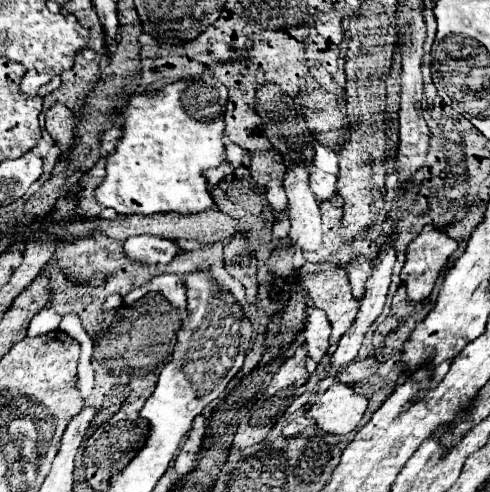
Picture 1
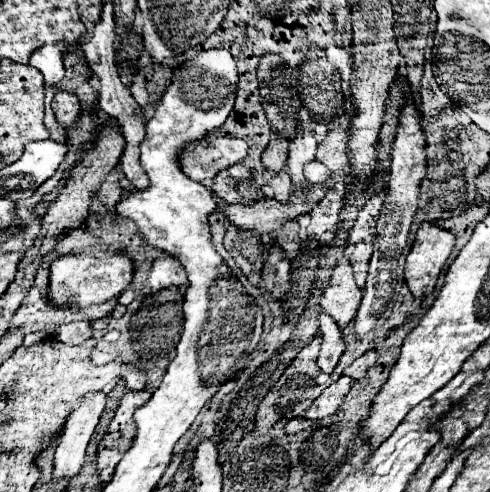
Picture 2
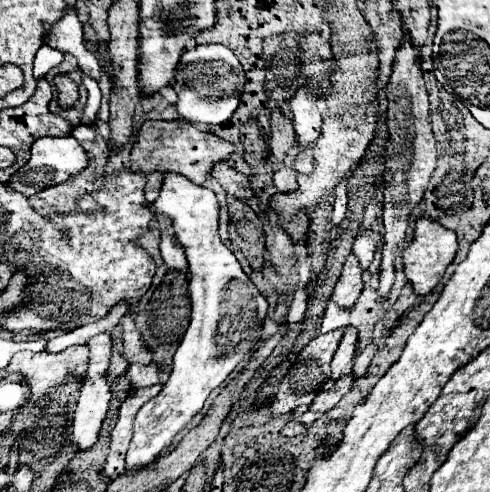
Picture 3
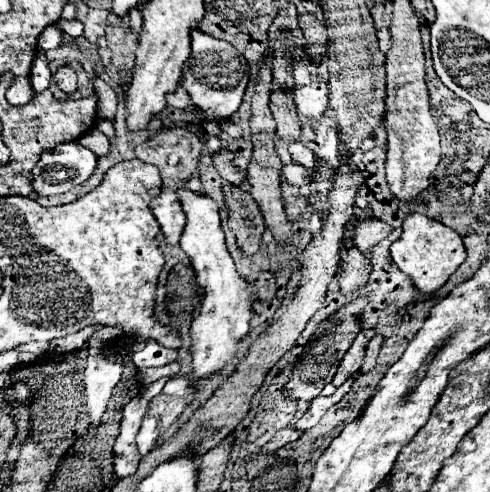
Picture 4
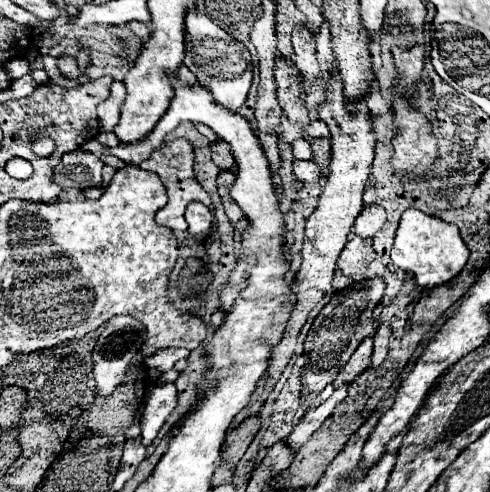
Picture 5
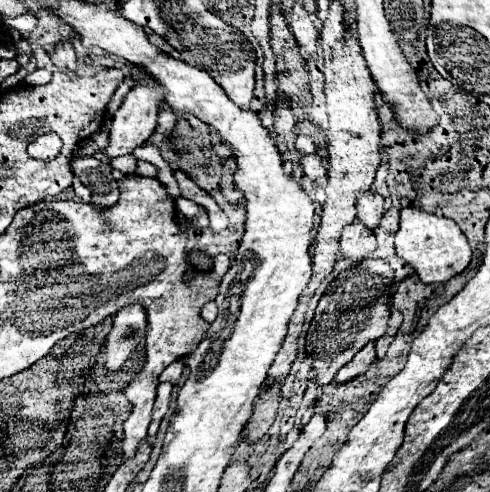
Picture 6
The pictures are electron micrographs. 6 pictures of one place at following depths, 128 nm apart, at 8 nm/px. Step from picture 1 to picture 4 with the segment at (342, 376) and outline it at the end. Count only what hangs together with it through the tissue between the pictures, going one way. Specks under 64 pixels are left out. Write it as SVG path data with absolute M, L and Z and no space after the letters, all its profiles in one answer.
M376 334L370 342L368 342L368 348L366 348L366 354L364 354L364 364L360 368L360 372L370 372L376 364L376 358L378 358L378 352L380 352L380 344L382 344L382 336Z

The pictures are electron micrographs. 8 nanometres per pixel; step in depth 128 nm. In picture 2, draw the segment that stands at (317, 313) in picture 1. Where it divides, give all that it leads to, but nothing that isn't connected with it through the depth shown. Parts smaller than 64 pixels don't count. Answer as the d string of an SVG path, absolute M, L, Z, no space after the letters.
M320 314L320 334L322 334L322 348L320 348L320 356L318 356L318 366L322 372L330 374L338 362L338 358L344 352L344 340L342 340L342 332L336 326L336 322L328 316L328 314Z

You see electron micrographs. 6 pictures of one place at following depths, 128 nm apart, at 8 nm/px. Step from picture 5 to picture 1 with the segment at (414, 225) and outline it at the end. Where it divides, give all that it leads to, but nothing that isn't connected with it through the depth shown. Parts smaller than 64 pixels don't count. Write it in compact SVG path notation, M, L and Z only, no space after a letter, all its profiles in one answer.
M428 226L424 228L406 250L406 264L400 272L412 302L422 302L430 296L448 256L456 250L456 240L444 232Z

